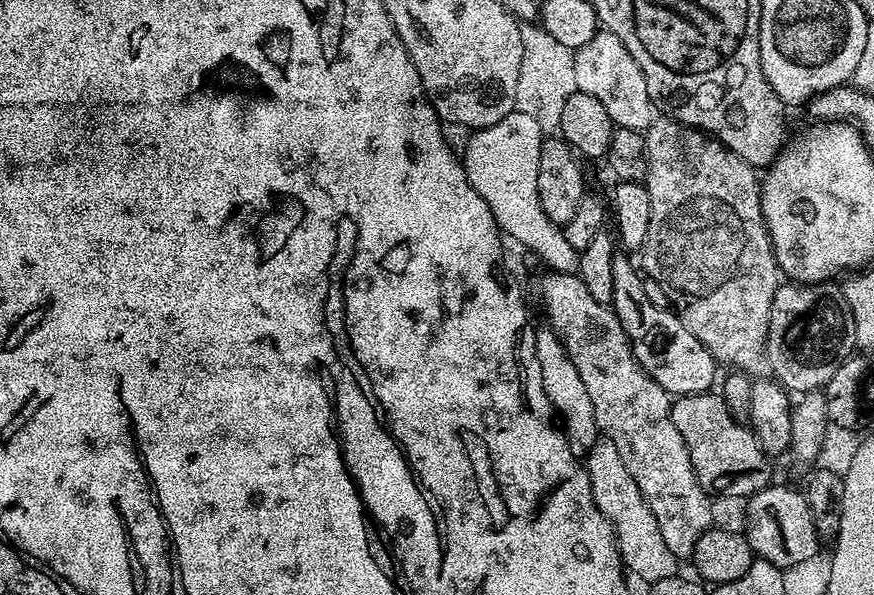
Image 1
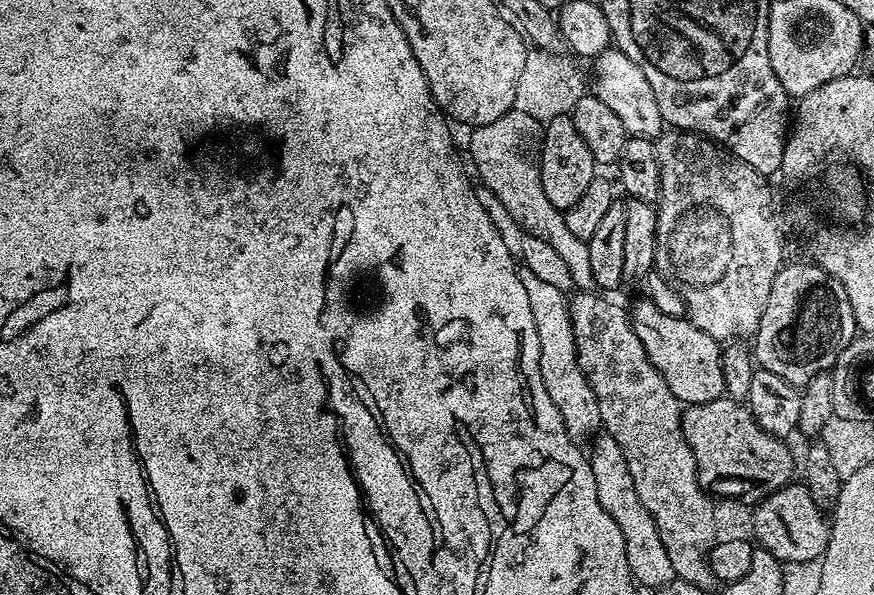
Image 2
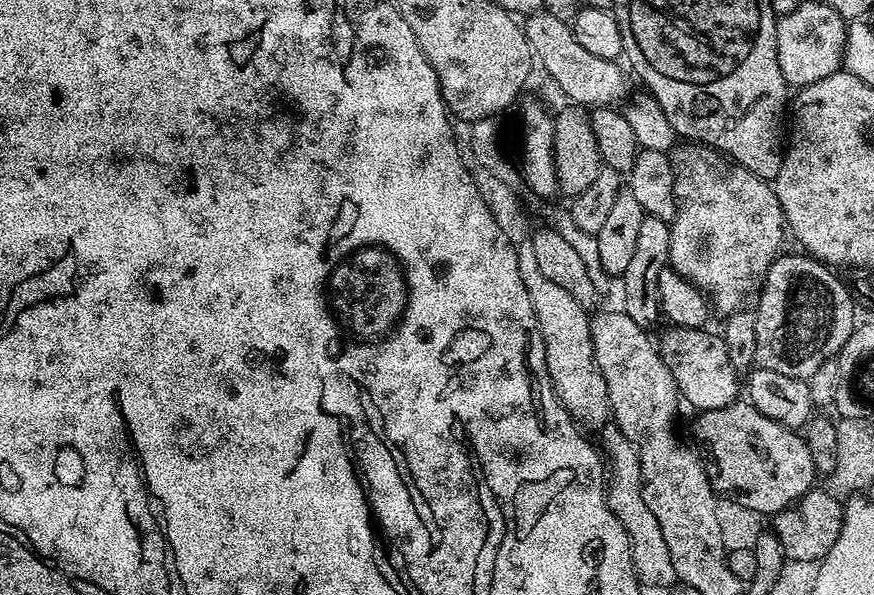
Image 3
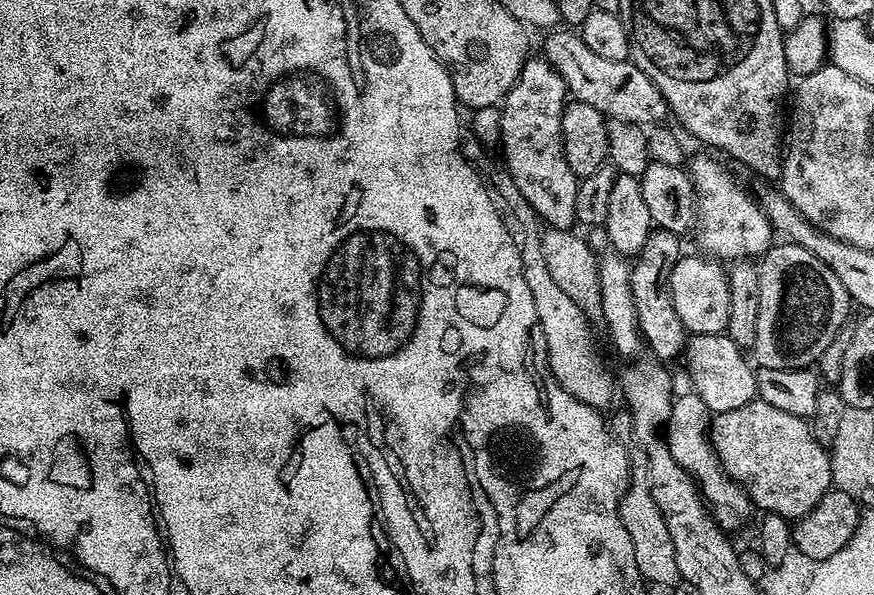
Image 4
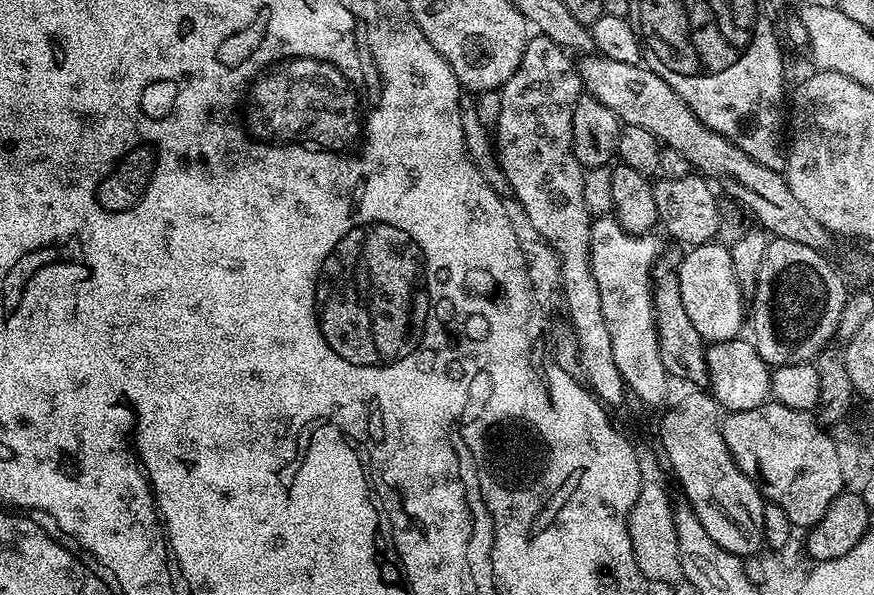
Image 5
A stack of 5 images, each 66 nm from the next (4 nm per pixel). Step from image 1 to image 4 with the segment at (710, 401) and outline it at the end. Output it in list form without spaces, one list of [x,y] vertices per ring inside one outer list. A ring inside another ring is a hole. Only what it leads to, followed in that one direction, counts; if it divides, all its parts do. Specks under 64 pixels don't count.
[[[758,398],[751,400],[746,406],[738,406],[738,410],[715,413],[711,417],[710,443],[725,475],[739,484],[751,503],[757,509],[760,507],[761,513],[773,512],[789,522],[801,520],[820,504],[821,498],[833,487],[829,449],[815,440],[811,433],[811,423],[805,417],[785,414],[783,410]]]

